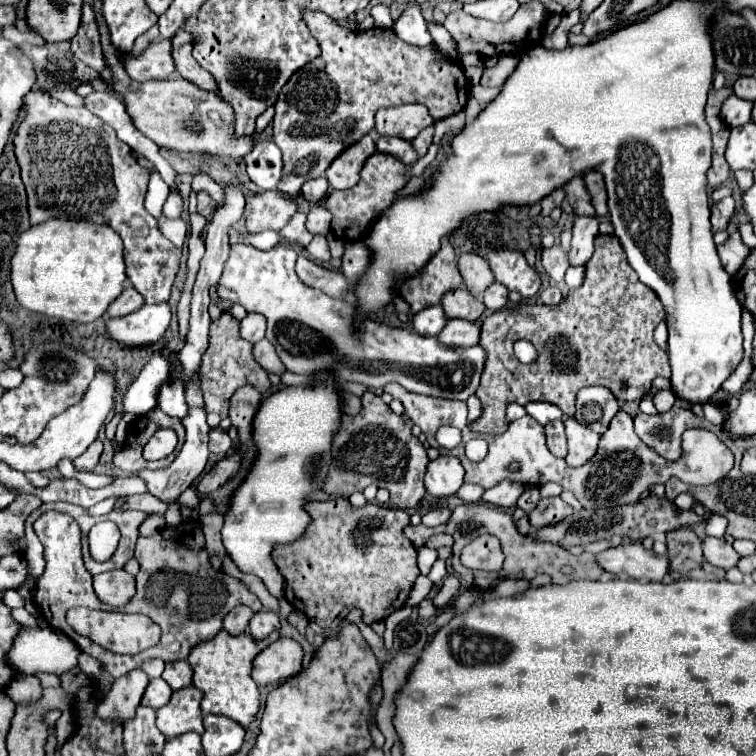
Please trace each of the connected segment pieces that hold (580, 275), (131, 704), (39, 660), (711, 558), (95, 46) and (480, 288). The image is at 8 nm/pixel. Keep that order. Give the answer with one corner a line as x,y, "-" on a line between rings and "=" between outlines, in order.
569,267
566,271
564,280
570,289
578,288
582,285
585,276
585,267
=
134,669
128,675
116,679
98,707
98,717
126,723
140,705
144,689
148,687
148,675
142,669
=
24,627
24,629
26,631
16,637
16,641
14,641
14,645
12,645
10,653
8,653
10,663
12,663
12,667
18,673
36,675
40,671
46,671
46,673
62,675
62,673
68,673
70,669
76,667
76,659
80,655
80,649
62,631
56,631
52,627
46,627
46,629
30,629
30,627
=
706,537
702,541
702,549
704,549
704,559
714,565
714,567
722,567
722,569
730,569
738,563
740,555
734,551
734,547
726,541
726,539
716,539
716,537
=
88,3
82,7
82,25
72,39
72,51
78,59
82,59
86,65
96,69
98,73
104,69
104,55
100,47
100,35
96,33
96,19
94,11
=
464,253
458,259
458,269
460,275
464,279
466,289
474,295
474,297
482,297
482,293
486,291
486,287
494,281
494,275
488,267
488,261
476,253

